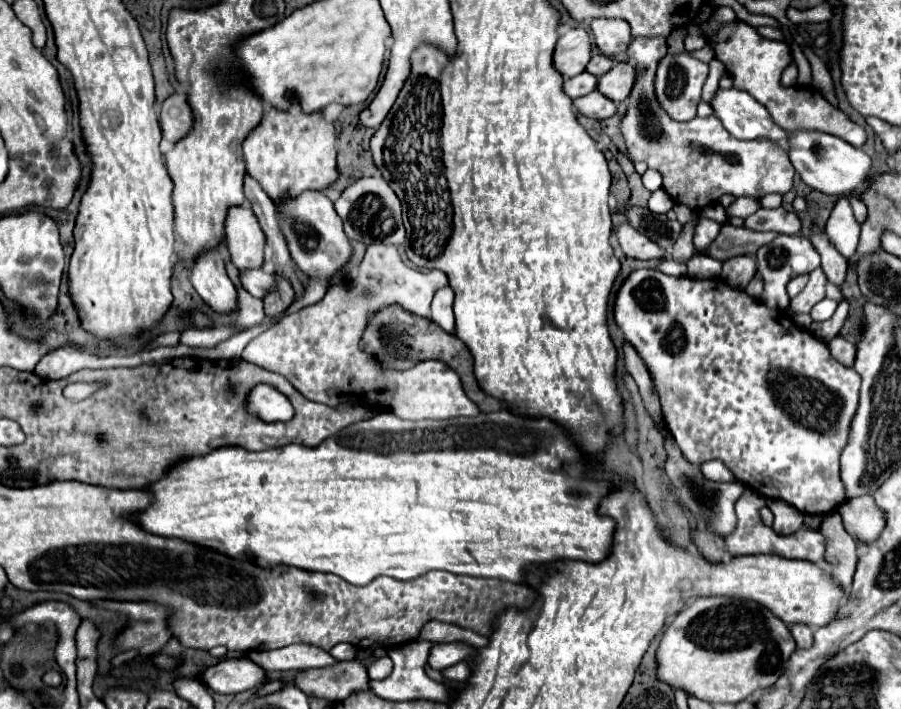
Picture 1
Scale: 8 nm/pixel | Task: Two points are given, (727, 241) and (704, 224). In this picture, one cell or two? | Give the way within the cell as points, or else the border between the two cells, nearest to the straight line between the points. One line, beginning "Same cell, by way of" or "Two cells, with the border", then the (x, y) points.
Two cells, with the border (703, 252), (704, 250), (707, 250), (707, 247), (709, 247), (709, 245), (711, 245), (711, 243), (719, 236), (722, 226)

